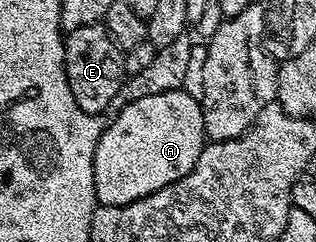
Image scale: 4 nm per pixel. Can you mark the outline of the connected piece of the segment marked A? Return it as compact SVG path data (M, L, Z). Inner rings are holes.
M177 90L146 95L129 103L112 119L97 143L93 159L95 200L101 205L128 205L177 183L197 163L205 144L200 98Z

